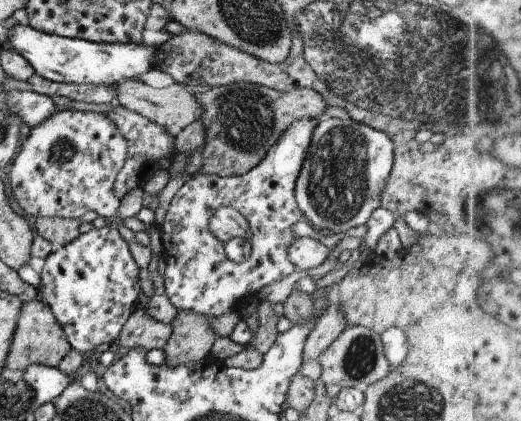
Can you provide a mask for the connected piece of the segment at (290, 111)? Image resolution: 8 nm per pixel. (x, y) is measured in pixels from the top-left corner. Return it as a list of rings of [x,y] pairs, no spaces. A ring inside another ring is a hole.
[[[242,81],[211,87],[207,92],[194,96],[203,108],[198,120],[205,126],[206,135],[203,165],[198,173],[221,177],[243,175],[252,170],[292,123],[298,119],[323,118],[328,107],[324,97],[312,88],[298,87],[280,92]]]

